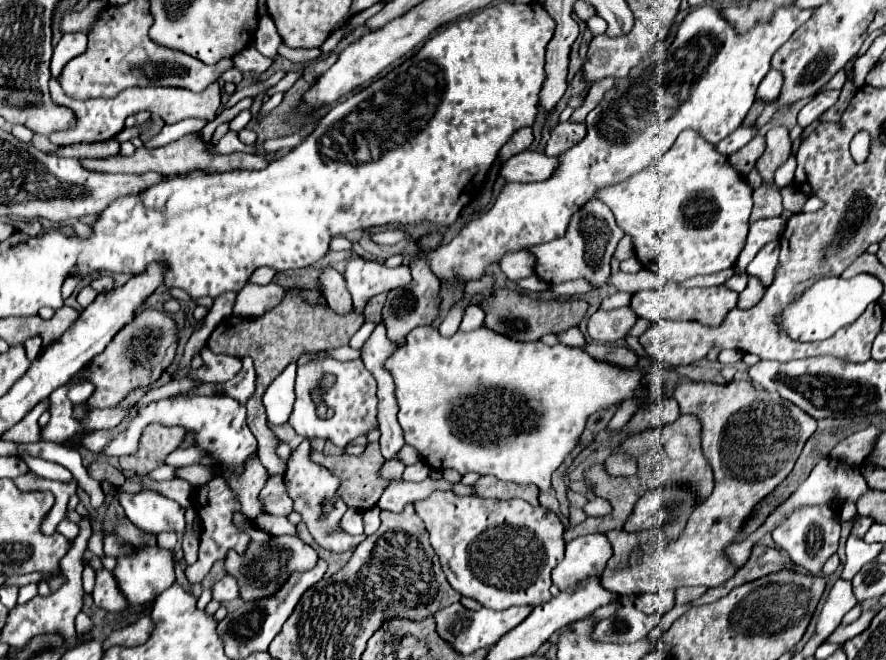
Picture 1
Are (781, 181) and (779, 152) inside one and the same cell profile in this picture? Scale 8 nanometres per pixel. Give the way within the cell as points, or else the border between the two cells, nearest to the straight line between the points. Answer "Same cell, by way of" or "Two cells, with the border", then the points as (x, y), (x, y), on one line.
Two cells, with the border (773, 184), (776, 170), (781, 165), (783, 165), (790, 156), (792, 156)

